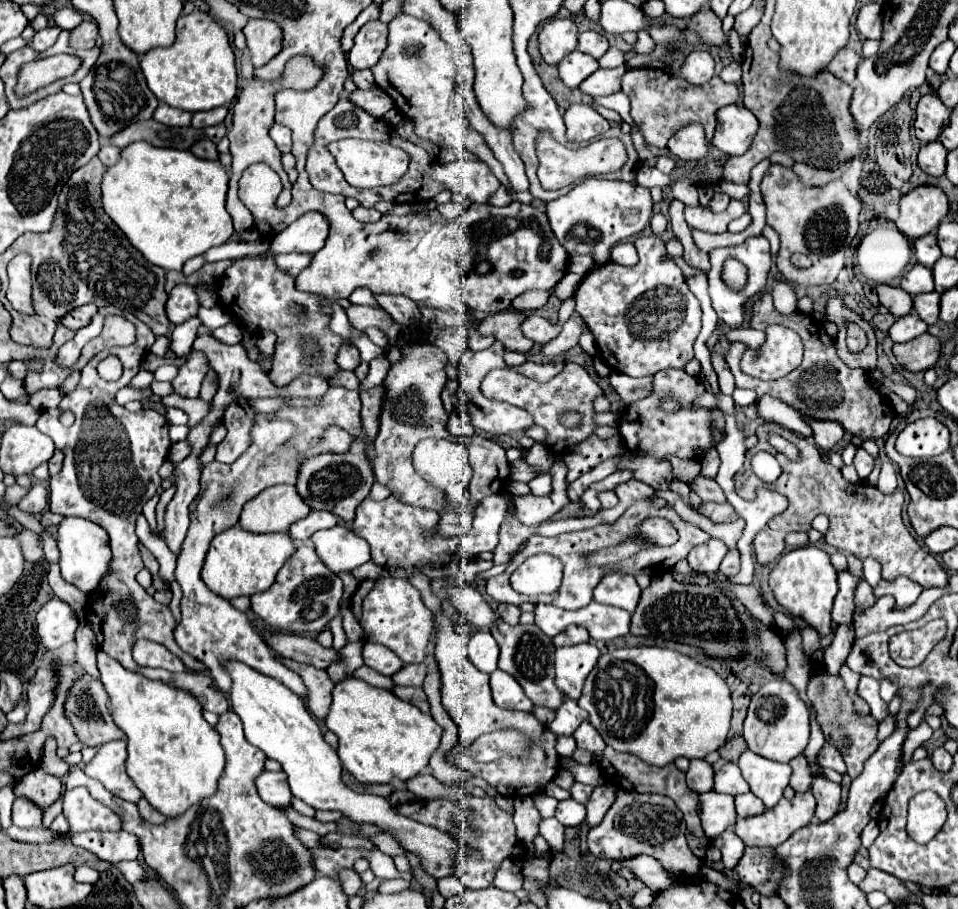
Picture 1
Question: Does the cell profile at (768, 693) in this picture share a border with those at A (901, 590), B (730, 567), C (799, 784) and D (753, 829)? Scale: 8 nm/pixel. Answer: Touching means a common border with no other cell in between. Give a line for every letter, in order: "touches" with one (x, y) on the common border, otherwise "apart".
A: apart
B: apart
C: touches (795, 757)
D: apart

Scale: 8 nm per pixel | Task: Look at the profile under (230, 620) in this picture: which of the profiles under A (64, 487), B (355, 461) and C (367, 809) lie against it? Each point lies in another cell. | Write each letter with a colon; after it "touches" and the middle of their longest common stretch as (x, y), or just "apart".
A: touches (185, 651)
B: touches (297, 474)
C: touches (260, 673)

